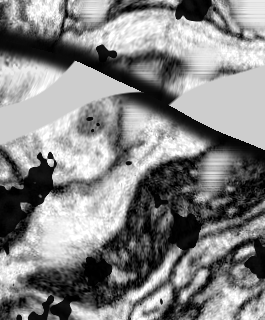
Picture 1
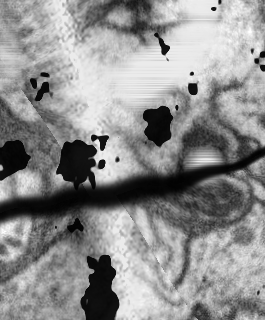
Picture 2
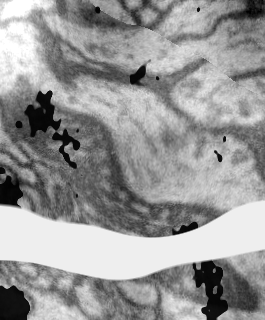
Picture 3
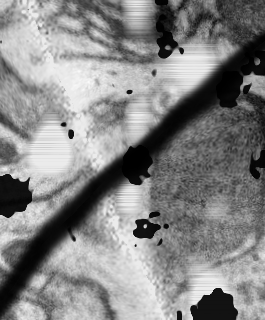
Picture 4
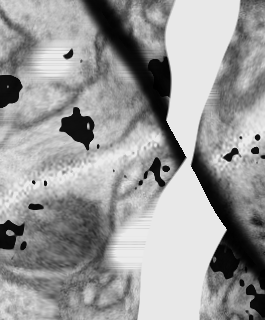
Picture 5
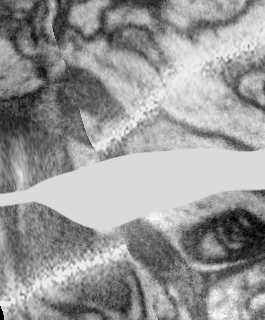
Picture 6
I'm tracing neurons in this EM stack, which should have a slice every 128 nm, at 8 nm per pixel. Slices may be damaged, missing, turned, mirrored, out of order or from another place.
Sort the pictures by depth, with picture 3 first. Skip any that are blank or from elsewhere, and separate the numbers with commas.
3, 1, 2, 5, 6, 4

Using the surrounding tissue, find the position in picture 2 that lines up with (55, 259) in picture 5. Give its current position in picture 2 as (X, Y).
(170, 202)

